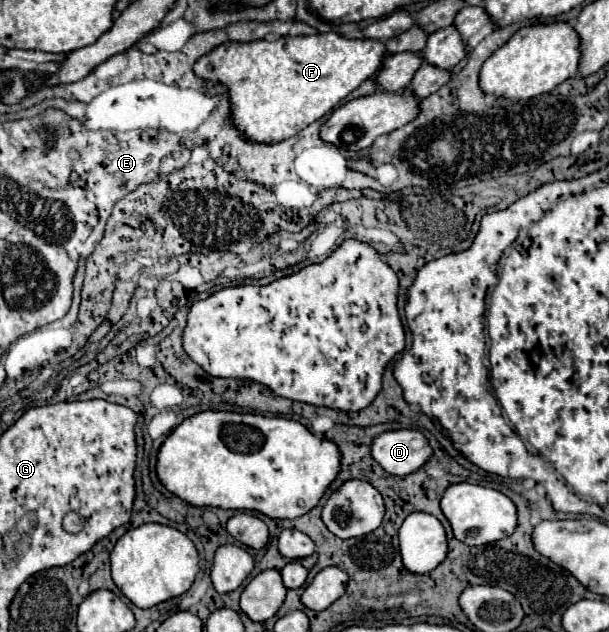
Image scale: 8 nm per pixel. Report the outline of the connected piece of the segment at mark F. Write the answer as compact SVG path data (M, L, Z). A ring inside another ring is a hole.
M327 32L247 44L223 44L199 58L193 72L207 82L227 86L229 120L245 142L275 144L329 114L349 92L379 70L381 56L381 42L347 40L335 32Z

